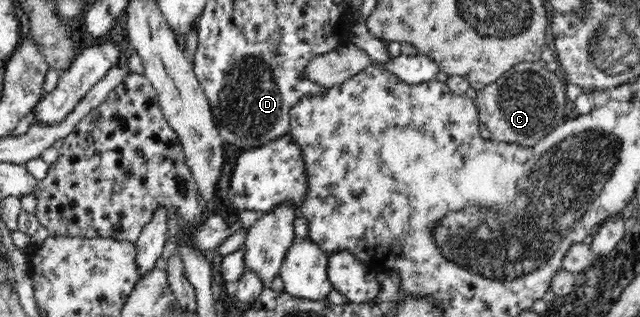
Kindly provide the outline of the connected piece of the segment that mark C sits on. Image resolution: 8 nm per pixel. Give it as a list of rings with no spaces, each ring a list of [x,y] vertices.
[[[521,62],[521,64],[513,66],[511,71],[492,82],[491,85],[477,91],[477,98],[475,98],[474,102],[478,109],[478,119],[487,125],[491,136],[497,141],[532,147],[541,138],[547,136],[549,132],[555,130],[556,126],[565,122],[567,117],[571,115],[565,101],[566,87],[567,85],[558,72],[549,72],[539,62]]]

